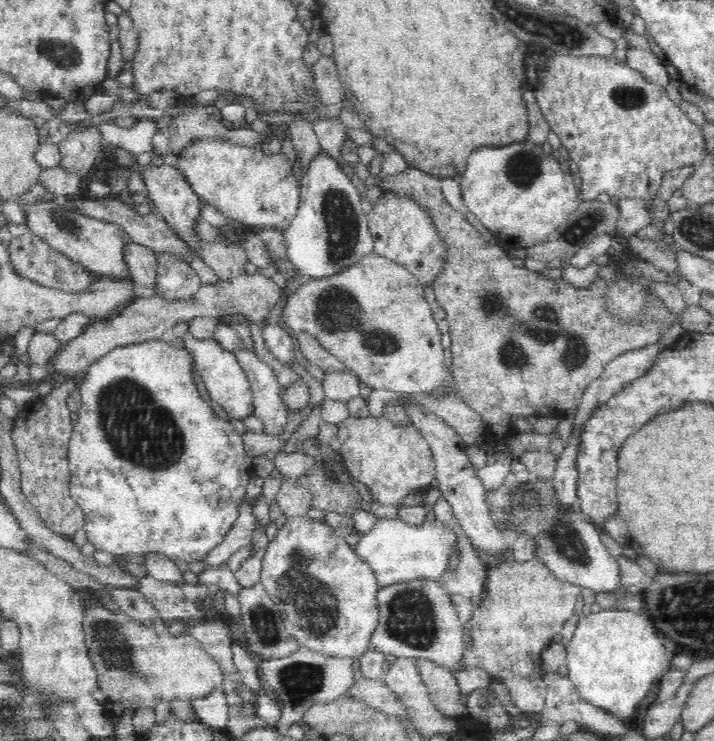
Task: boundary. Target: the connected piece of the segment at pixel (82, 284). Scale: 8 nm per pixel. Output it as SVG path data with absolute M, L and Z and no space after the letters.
M27 230L25 234L18 238L11 239L8 246L8 255L10 255L12 269L16 271L17 276L32 280L34 283L47 288L66 292L83 292L94 282L94 279L89 274L86 274L80 266L68 261L68 258L64 257L64 255L50 248L44 239L31 230Z

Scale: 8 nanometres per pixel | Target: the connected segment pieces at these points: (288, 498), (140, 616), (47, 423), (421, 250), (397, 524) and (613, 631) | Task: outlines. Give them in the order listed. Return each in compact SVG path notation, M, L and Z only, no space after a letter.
M286 478L281 482L275 501L286 520L294 517L308 517L311 508L310 491L296 483L295 479Z
M112 588L113 600L118 608L128 616L135 618L144 627L153 627L158 618L158 611L148 601L144 600L140 591L134 589Z
M64 377L58 388L20 408L12 426L12 439L20 469L20 491L38 513L42 525L65 539L72 538L84 526L84 514L76 508L68 492L67 452L73 424L70 421L71 412L66 407L66 396L74 388L77 388L74 380Z
M393 189L383 190L365 217L372 237L372 253L408 270L422 290L434 288L436 280L452 262L450 246L439 230L439 223L435 222L434 211L419 202L415 195Z
M378 518L371 530L352 547L352 553L372 569L373 580L378 588L384 588L394 582L412 580L417 575L437 580L442 570L449 566L448 548L455 543L452 530L444 530L444 525L438 520L433 523L426 521L422 526L410 526L402 520Z
M608 609L582 615L565 646L568 677L576 693L608 715L621 720L632 717L652 686L672 666L662 638L644 612Z

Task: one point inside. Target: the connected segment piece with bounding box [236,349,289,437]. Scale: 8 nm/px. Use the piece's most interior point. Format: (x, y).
(267, 406)

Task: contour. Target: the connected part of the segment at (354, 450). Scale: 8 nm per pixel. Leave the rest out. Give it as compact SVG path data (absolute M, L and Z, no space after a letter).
M348 418L337 424L339 443L346 470L353 480L367 486L370 494L386 506L398 505L410 492L422 492L435 478L435 462L430 445L414 426L401 427L386 418Z

